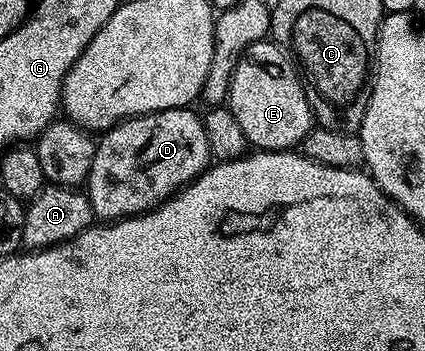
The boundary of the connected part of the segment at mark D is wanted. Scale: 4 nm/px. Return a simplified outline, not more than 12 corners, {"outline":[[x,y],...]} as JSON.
{"outline":[[195,108],[129,117],[97,140],[93,214],[155,209],[210,164]]}

